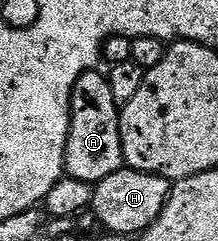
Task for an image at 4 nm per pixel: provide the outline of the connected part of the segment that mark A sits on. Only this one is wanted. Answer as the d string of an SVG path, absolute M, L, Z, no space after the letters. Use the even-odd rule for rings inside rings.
M101 70L84 73L76 81L70 98L70 128L64 153L65 174L76 181L97 185L104 177L123 170L120 141L120 109L112 97L112 85Z

